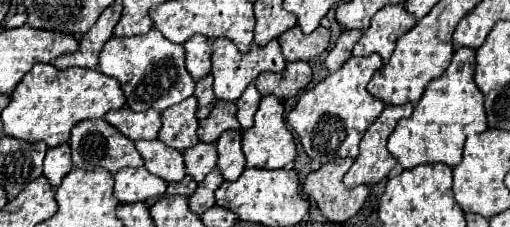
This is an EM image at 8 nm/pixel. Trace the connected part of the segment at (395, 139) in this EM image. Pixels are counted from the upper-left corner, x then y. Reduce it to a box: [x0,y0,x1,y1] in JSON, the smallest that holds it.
[388,47,488,169]

